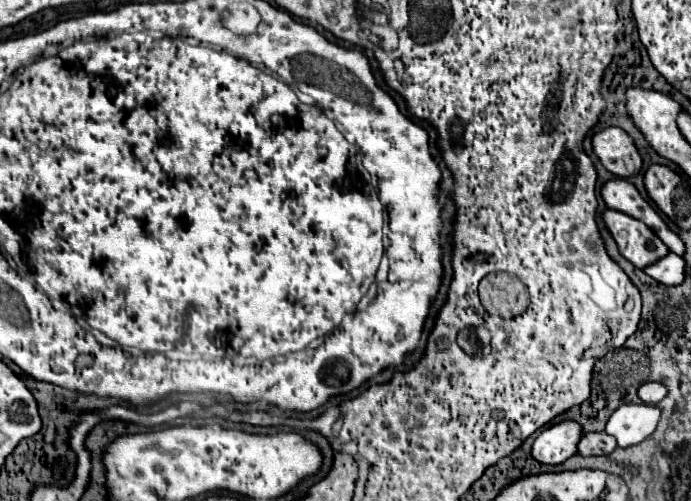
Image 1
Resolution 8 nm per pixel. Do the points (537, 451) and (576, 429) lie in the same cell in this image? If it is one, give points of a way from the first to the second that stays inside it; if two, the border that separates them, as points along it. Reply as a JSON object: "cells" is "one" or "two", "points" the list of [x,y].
{"cells":"one","points":[[539,445],[560,431]]}

